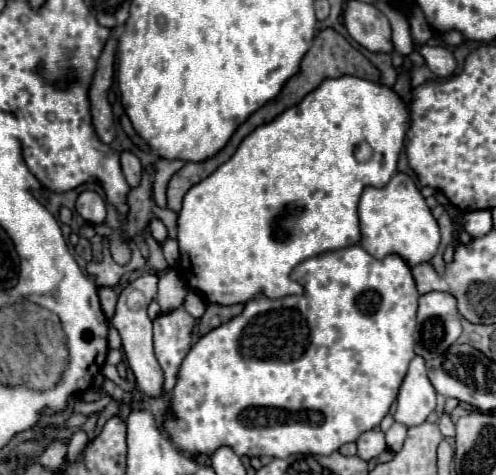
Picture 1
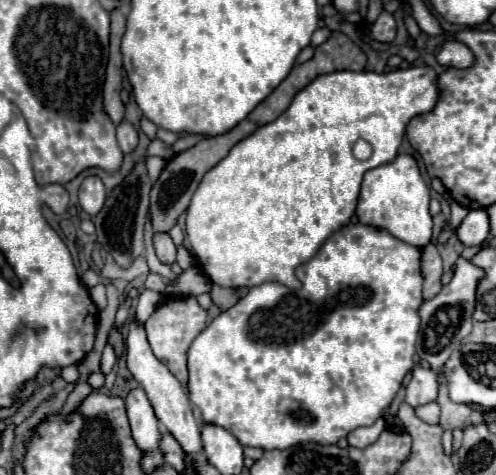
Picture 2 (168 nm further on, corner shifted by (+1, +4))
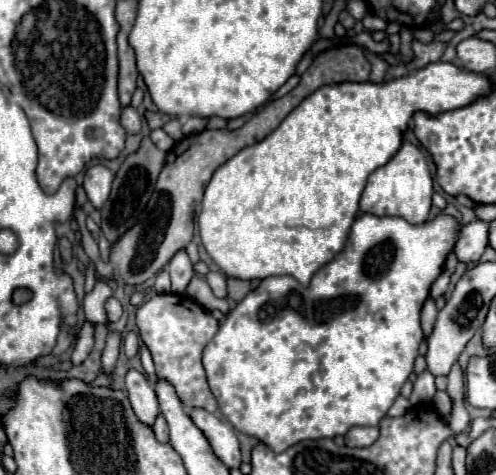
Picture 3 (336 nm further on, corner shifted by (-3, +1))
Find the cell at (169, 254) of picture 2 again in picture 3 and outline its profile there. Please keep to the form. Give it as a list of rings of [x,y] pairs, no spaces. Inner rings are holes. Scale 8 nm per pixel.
[[[184,249],[178,251],[178,253],[170,259],[170,263],[166,265],[166,271],[168,271],[170,277],[172,277],[172,291],[174,291],[176,295],[184,293],[184,287],[188,285],[188,281],[190,281],[192,275],[194,275],[192,261],[188,259],[188,253],[186,253]]]

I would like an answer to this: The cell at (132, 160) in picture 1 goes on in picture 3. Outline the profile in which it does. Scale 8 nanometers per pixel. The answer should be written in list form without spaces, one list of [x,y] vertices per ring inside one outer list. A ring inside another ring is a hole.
[[[130,105],[122,109],[122,127],[126,129],[128,135],[140,133],[140,115],[138,115],[136,109],[130,107]]]

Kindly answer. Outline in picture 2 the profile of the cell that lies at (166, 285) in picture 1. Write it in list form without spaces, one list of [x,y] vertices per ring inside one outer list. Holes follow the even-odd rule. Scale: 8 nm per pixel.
[[[194,266],[194,268],[184,270],[178,276],[178,284],[176,286],[168,286],[164,296],[170,296],[170,294],[172,296],[186,296],[186,294],[198,296],[198,294],[204,294],[204,292],[210,292],[210,290],[212,290],[212,282],[208,280],[208,276],[202,274],[202,270],[198,270]]]

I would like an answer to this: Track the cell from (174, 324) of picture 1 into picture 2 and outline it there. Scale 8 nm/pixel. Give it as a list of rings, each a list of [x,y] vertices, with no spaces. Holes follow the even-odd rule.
[[[184,296],[184,298],[170,298],[168,302],[160,304],[150,318],[144,322],[148,344],[154,352],[154,356],[168,366],[168,370],[178,378],[182,388],[186,390],[188,386],[188,366],[186,366],[186,354],[192,344],[192,340],[206,328],[206,310],[202,310],[196,302],[194,296]]]

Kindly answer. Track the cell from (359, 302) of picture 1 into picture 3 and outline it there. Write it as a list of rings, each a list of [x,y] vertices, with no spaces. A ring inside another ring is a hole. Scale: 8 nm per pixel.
[[[360,215],[354,225],[350,227],[348,239],[344,249],[324,267],[320,267],[308,289],[302,287],[292,275],[278,275],[278,277],[266,277],[254,291],[250,291],[220,323],[218,333],[214,339],[204,347],[202,353],[202,365],[206,371],[206,379],[210,385],[210,391],[214,399],[218,401],[218,409],[222,417],[236,427],[236,431],[246,433],[260,443],[268,445],[272,451],[282,453],[284,449],[300,443],[300,441],[314,441],[314,439],[324,439],[330,437],[334,439],[336,435],[346,435],[350,427],[354,425],[378,425],[380,419],[386,415],[390,405],[396,401],[400,395],[402,385],[408,381],[414,359],[418,357],[420,343],[424,341],[424,333],[420,327],[420,309],[424,301],[430,295],[430,285],[434,279],[440,275],[442,265],[446,261],[446,255],[452,251],[456,239],[460,233],[460,225],[448,217],[448,215],[438,215],[432,221],[426,221],[424,225],[410,225],[402,217],[376,217],[376,215]]]

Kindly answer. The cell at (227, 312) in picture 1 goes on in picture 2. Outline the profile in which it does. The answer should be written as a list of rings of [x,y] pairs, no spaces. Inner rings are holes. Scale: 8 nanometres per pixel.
[[[214,284],[212,292],[210,292],[214,304],[220,306],[222,310],[228,310],[230,306],[234,306],[238,302],[238,298],[240,298],[238,294],[242,294],[242,292],[236,290],[236,288],[224,288],[224,286],[218,286],[218,284]]]

